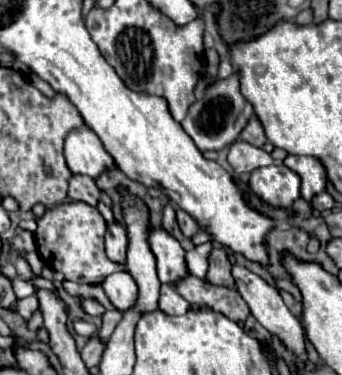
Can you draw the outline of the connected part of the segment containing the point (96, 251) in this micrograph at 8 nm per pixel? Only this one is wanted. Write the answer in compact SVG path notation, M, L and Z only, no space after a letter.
M70 202L46 210L44 216L38 220L38 230L34 232L34 238L42 260L48 264L50 258L52 268L62 272L66 280L78 284L102 284L106 276L124 268L106 258L104 252L106 230L108 230L106 220L96 208L84 202Z

